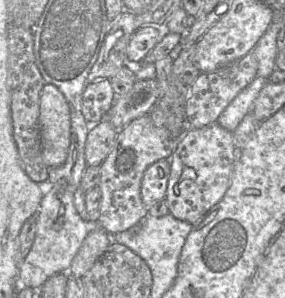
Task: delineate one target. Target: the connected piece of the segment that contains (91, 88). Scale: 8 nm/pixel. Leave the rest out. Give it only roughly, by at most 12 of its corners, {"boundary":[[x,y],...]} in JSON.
{"boundary":[[107,78],[89,82],[81,111],[87,122],[99,122],[115,93]]}

